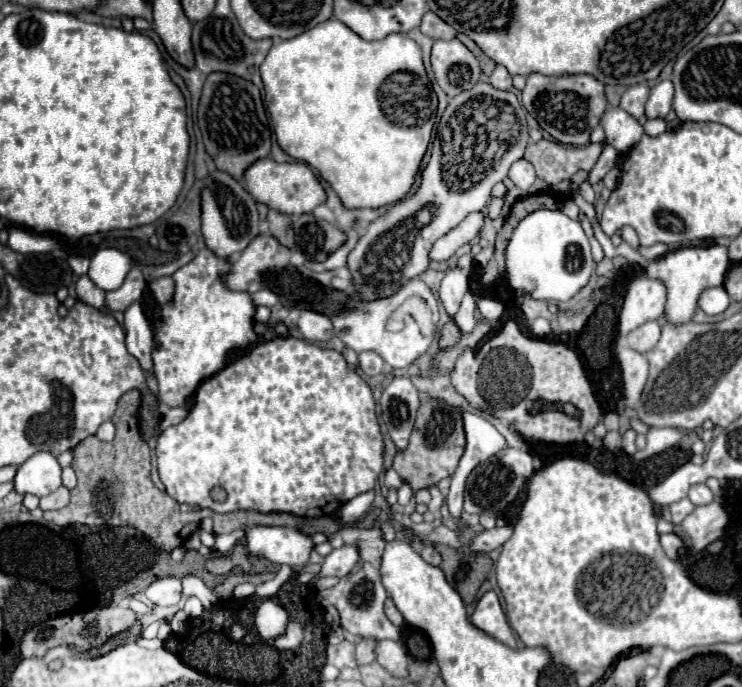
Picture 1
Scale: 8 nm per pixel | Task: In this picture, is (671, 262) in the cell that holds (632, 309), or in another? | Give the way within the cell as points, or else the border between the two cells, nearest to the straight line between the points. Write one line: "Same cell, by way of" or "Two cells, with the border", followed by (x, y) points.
Two cells, with the border (643, 272), (651, 276), (651, 278), (658, 278), (663, 280), (664, 285), (667, 287), (667, 301), (665, 306), (664, 317)

